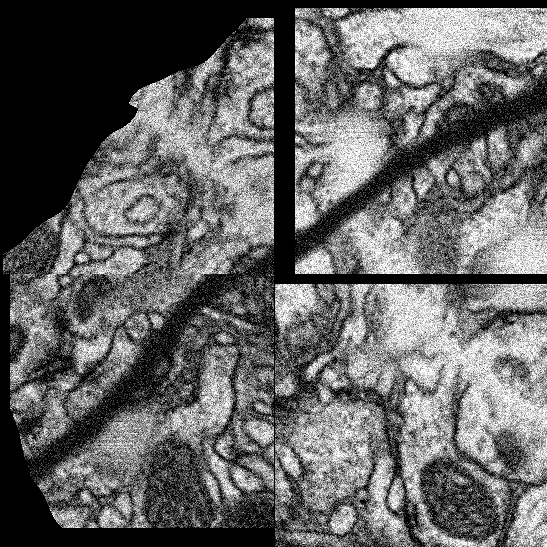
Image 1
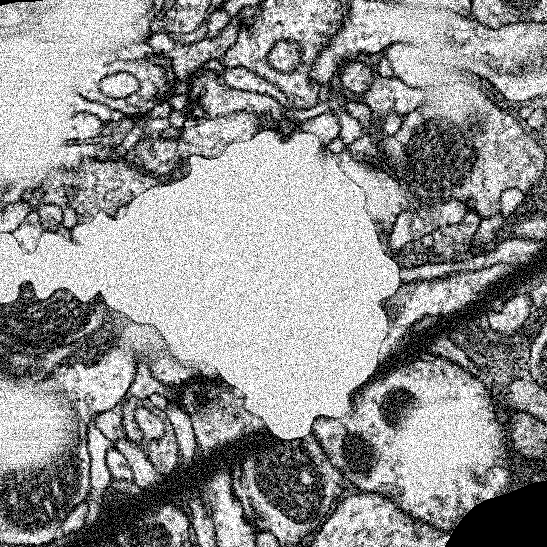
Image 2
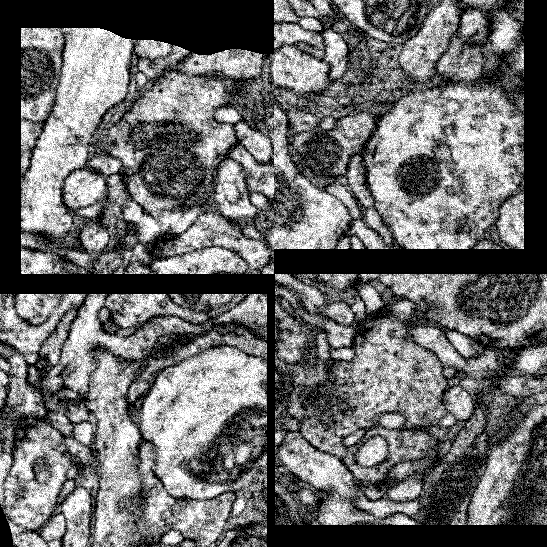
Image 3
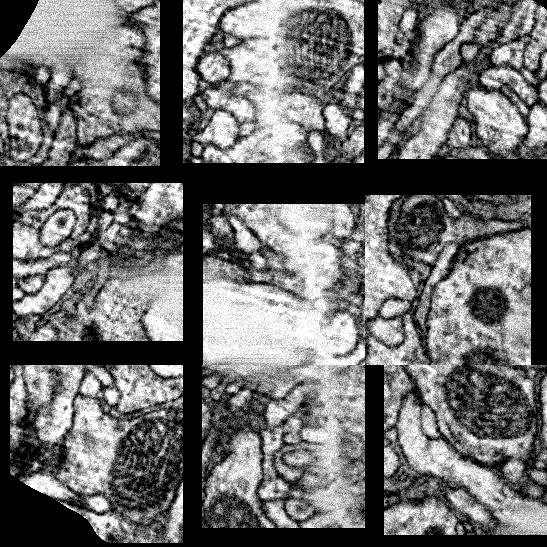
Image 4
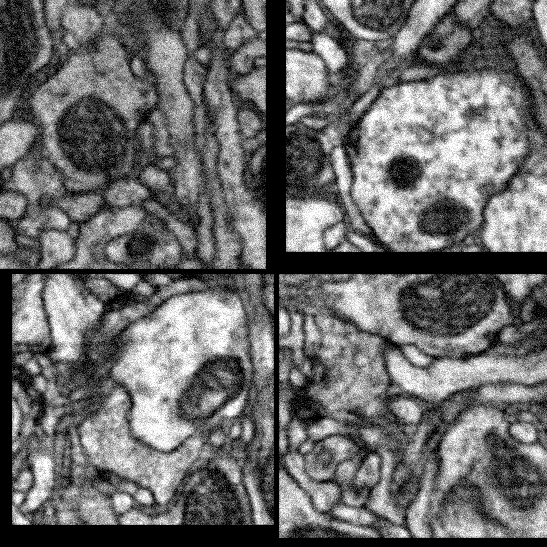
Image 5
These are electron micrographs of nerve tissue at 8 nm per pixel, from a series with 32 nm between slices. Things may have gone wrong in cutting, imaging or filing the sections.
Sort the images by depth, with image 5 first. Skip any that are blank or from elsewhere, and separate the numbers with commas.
5, 4, 2, 1, 3

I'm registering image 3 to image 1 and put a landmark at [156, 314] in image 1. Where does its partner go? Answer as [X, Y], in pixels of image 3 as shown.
[164, 536]

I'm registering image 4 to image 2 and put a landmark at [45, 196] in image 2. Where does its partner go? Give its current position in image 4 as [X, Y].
[73, 377]

